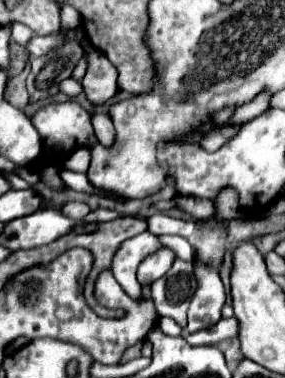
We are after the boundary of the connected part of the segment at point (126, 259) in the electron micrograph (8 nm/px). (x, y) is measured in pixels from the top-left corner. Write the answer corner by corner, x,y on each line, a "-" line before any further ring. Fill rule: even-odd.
149,231
135,235
133,239
127,239
125,243
121,243
121,247
117,249
117,255
113,257
111,269
115,279
119,281
119,285
135,299
141,299
141,285
135,277
135,271
139,267
139,263
151,255
153,251
157,251
161,247
161,243
157,241
155,235
151,235

